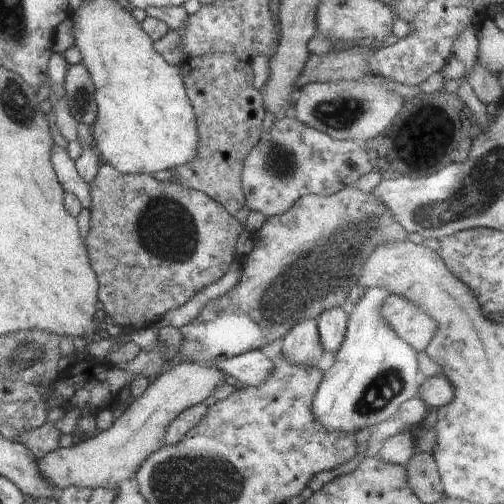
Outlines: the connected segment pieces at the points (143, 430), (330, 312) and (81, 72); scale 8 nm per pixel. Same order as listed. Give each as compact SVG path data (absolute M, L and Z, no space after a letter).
M190 361L172 362L139 396L131 399L122 415L106 431L70 447L58 447L38 461L41 475L57 492L68 487L108 489L120 492L120 484L136 476L140 466L163 446L171 422L183 411L200 404L224 382L224 373L214 365Z
M344 307L328 309L316 319L321 345L332 355L336 354L344 340L348 328L347 319L348 311Z
M81 62L69 66L64 77L65 99L77 122L92 126L97 120L96 88L88 68Z

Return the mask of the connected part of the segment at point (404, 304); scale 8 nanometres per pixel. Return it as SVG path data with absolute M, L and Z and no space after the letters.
M388 295L381 306L383 322L416 352L425 351L436 334L436 322L400 295Z

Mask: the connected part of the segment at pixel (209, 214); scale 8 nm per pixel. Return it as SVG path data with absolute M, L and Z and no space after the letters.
M112 165L100 166L90 188L93 193L94 208L90 209L92 211L92 215L90 216L91 225L88 236L86 236L86 244L89 248L90 264L93 268L98 268L98 280L102 280L103 313L117 327L138 330L154 324L163 314L180 308L193 296L196 296L199 290L220 280L228 272L232 261L238 258L238 254L235 251L236 241L240 233L245 230L245 226L235 216L232 216L219 202L216 202L216 200L210 198L203 192L188 190L182 188L182 185L170 181L162 182L154 179L152 175L144 173L121 173Z

